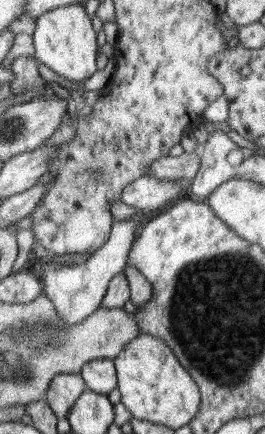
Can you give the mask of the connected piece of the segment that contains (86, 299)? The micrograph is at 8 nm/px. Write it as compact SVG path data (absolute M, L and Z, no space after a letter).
M145 209L139 211L137 219L115 222L112 225L111 235L108 237L107 243L93 252L85 263L62 265L49 263L49 261L45 262L43 259L35 259L33 253L31 257L29 256L26 267L32 270L43 283L43 295L49 297L53 301L53 305L56 305L57 315L61 317L61 321L65 321L67 325L72 326L80 323L101 308L104 294L108 291L113 277L124 271L128 263L129 250L133 247L137 225L139 225L144 214L148 212L149 210Z

